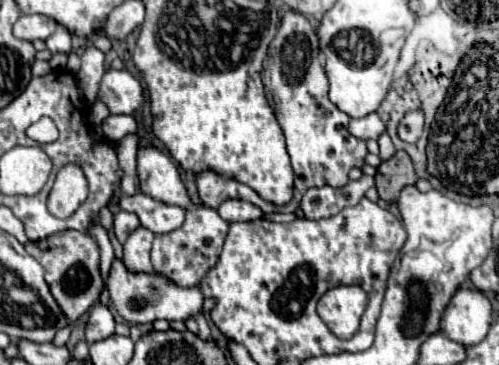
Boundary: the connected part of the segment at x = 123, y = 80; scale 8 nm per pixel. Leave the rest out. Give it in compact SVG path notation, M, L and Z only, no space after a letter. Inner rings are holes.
M110 69L102 77L98 99L108 105L112 115L130 115L142 107L144 87L132 73Z

